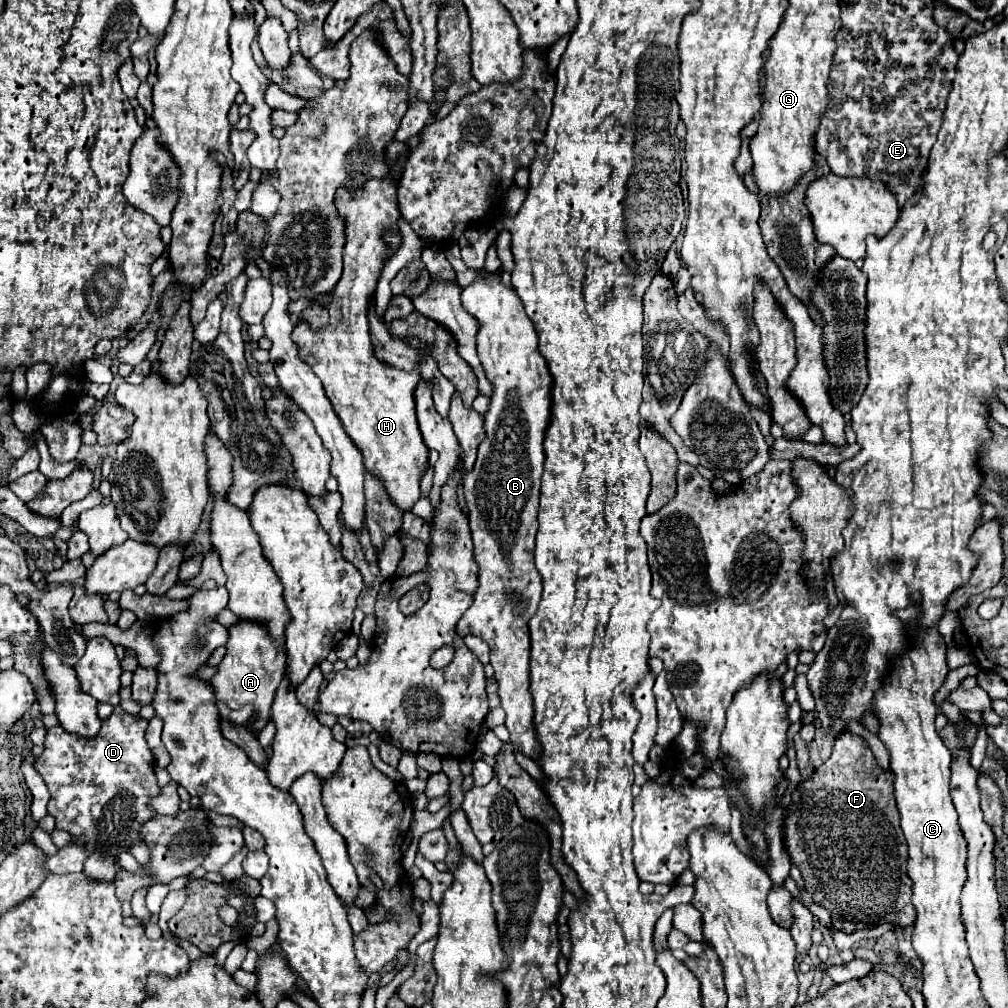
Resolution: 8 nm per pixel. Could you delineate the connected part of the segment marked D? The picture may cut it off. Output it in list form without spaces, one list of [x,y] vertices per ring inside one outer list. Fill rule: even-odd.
[[[115,706],[111,716],[101,722],[101,730],[95,738],[71,734],[61,726],[47,728],[45,752],[35,760],[35,770],[41,774],[49,788],[51,800],[47,804],[47,810],[49,814],[53,814],[57,828],[67,830],[71,836],[85,836],[89,840],[89,858],[85,860],[85,874],[89,874],[89,878],[113,882],[119,852],[129,850],[133,844],[141,842],[141,838],[137,838],[137,828],[141,828],[141,824],[155,816],[155,812],[147,808],[147,802],[159,794],[159,786],[155,778],[155,768],[151,764],[153,754],[147,746],[145,730],[147,720],[141,714],[125,712],[121,706]]]

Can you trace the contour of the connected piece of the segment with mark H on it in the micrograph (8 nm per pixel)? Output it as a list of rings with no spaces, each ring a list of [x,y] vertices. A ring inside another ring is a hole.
[[[383,178],[383,180],[367,180],[359,192],[349,194],[347,190],[337,192],[337,210],[339,216],[345,220],[345,246],[343,246],[343,276],[337,282],[333,290],[333,302],[327,306],[329,312],[335,310],[335,304],[339,310],[329,320],[329,326],[323,330],[313,330],[307,326],[307,322],[299,322],[293,330],[293,340],[297,342],[301,350],[301,358],[311,362],[313,374],[321,380],[325,396],[329,398],[335,414],[339,416],[345,432],[349,438],[355,442],[355,446],[363,454],[363,464],[365,470],[371,472],[375,478],[379,478],[387,490],[389,500],[401,510],[407,512],[413,508],[413,504],[421,498],[421,478],[429,470],[429,448],[425,446],[417,418],[413,414],[413,386],[421,382],[417,378],[417,370],[403,372],[399,368],[381,364],[373,352],[371,346],[371,334],[369,334],[369,320],[367,320],[367,308],[369,308],[369,298],[377,288],[377,280],[381,276],[385,260],[391,256],[389,248],[383,242],[383,234],[389,228],[397,228],[397,220],[401,218],[397,210],[397,186],[399,182],[393,182],[393,178]]]

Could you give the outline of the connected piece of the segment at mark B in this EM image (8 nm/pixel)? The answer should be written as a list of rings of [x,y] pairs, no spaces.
[[[487,272],[487,276],[483,278],[477,278],[473,280],[467,288],[463,288],[463,294],[461,294],[461,300],[463,300],[463,306],[465,310],[469,310],[469,314],[473,314],[479,322],[481,322],[481,330],[477,333],[477,352],[479,358],[481,358],[481,364],[485,368],[485,374],[487,378],[493,382],[495,390],[493,390],[493,396],[491,396],[491,406],[489,406],[489,412],[483,416],[485,418],[485,440],[479,444],[479,454],[477,454],[477,462],[473,466],[471,472],[467,472],[463,476],[463,490],[465,490],[465,498],[467,498],[467,512],[469,512],[469,526],[471,526],[471,534],[473,534],[473,544],[475,544],[475,562],[479,564],[479,586],[473,594],[473,604],[471,608],[463,614],[463,618],[459,620],[459,626],[457,626],[457,632],[461,636],[467,636],[467,634],[475,634],[475,636],[481,636],[489,648],[491,648],[491,666],[495,670],[495,680],[499,682],[499,698],[501,698],[501,708],[505,710],[507,714],[507,720],[505,720],[505,726],[511,734],[511,740],[515,742],[515,746],[529,758],[533,758],[533,754],[537,754],[537,742],[533,742],[533,698],[529,698],[529,628],[527,628],[527,622],[529,618],[537,612],[537,606],[539,606],[539,600],[541,600],[541,576],[533,564],[533,550],[535,550],[535,534],[537,534],[537,510],[539,510],[539,490],[541,490],[541,474],[543,474],[543,432],[545,432],[545,426],[549,424],[549,388],[553,386],[553,378],[549,378],[549,368],[545,366],[545,358],[539,354],[537,350],[537,332],[535,332],[535,326],[531,322],[531,318],[525,314],[523,310],[523,302],[521,298],[517,296],[515,290],[507,288],[503,282],[501,282],[501,276],[497,274],[491,274]]]

